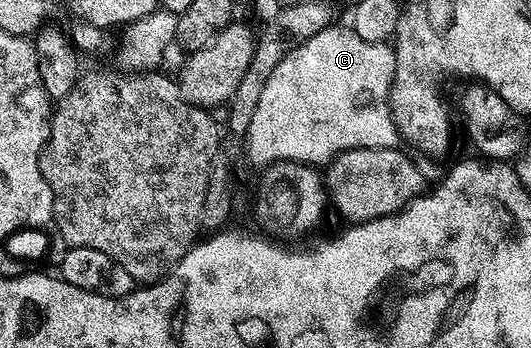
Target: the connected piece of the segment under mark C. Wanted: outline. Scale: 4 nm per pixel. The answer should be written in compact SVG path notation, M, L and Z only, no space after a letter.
M339 26L326 27L317 33L317 37L309 37L309 41L297 45L297 49L290 51L271 70L245 136L247 155L253 162L262 165L284 161L327 165L334 156L349 149L396 146L397 132L390 101L395 52L387 43L366 43L350 26Z

